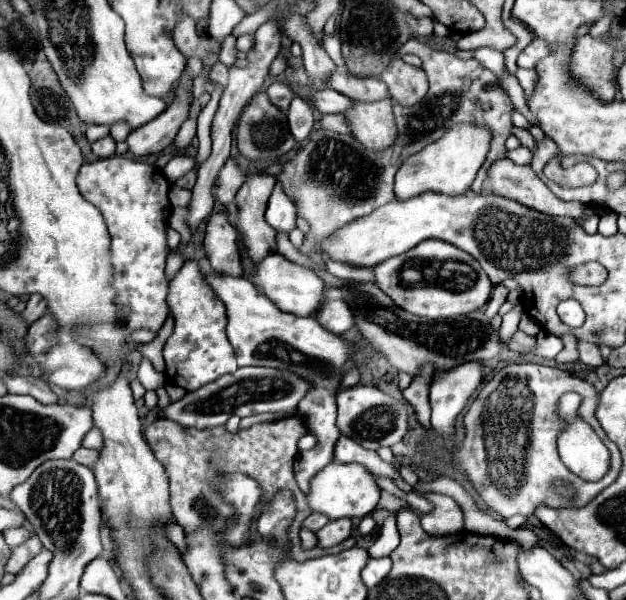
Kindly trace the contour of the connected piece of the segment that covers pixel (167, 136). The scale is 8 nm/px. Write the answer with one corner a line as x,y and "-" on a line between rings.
177,89
177,99
159,117
145,123
143,127
137,127
137,131
133,131
127,137
129,153
135,157
161,153
173,143
181,123
187,117
189,117
189,97
185,95
183,89

